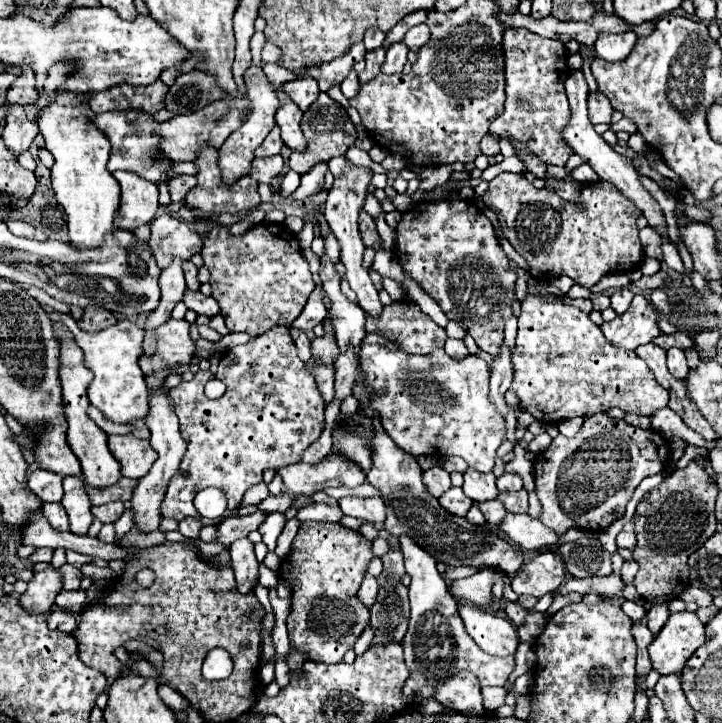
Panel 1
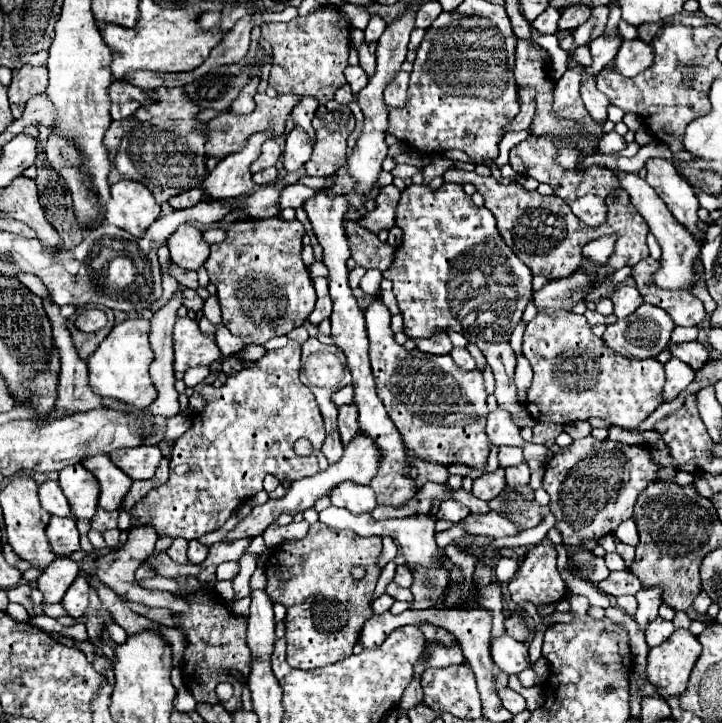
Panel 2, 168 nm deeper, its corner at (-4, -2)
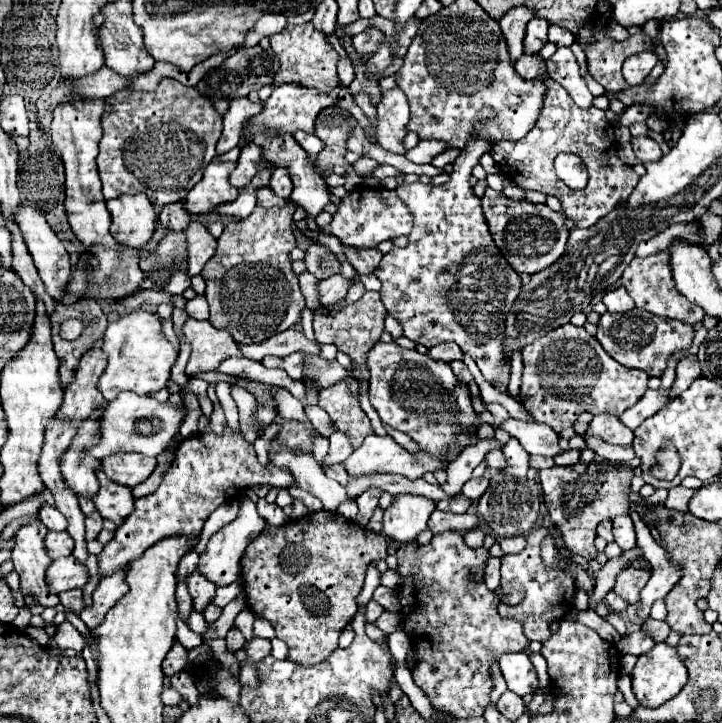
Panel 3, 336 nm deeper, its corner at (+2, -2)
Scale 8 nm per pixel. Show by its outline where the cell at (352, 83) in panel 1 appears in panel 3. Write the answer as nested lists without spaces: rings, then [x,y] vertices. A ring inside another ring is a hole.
[[[340,58],[338,62],[338,78],[344,86],[350,86],[352,80],[356,78],[356,72],[354,72],[354,64],[350,58]]]

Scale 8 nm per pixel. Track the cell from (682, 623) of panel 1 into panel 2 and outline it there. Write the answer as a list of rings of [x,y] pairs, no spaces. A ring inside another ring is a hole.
[[[674,630],[664,644],[650,648],[646,678],[662,698],[680,696],[686,690],[700,650],[698,638],[688,630]]]

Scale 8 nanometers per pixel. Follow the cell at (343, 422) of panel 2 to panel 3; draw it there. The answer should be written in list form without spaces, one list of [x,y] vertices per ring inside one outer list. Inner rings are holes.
[[[340,430],[332,432],[332,436],[328,440],[330,440],[330,452],[326,454],[322,466],[342,464],[348,458],[348,454],[354,450],[352,444],[350,444],[350,440],[348,440],[348,436],[344,432],[340,432]]]

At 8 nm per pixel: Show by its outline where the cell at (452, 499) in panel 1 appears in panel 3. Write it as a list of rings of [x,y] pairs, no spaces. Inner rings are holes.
[[[460,496],[460,498],[452,498],[452,500],[442,500],[442,502],[436,502],[436,508],[442,510],[442,512],[456,512],[456,514],[464,514],[468,512],[470,508],[470,500]]]

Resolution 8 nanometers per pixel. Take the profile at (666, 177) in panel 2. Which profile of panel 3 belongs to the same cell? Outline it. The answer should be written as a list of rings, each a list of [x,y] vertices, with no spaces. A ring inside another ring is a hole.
[[[648,136],[632,138],[632,146],[634,146],[634,154],[640,162],[658,162],[662,158],[662,150],[660,150],[658,142],[650,140]]]

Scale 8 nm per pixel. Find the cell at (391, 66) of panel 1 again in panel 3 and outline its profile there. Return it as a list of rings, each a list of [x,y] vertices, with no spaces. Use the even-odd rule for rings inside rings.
[[[400,86],[382,90],[376,110],[380,116],[380,142],[378,144],[388,152],[404,154],[406,148],[402,146],[402,138],[406,136],[404,126],[408,124],[408,102]]]

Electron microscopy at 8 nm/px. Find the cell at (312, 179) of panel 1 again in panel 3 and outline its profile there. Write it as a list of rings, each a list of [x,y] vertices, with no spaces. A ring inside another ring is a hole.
[[[270,186],[260,188],[256,192],[256,196],[258,196],[258,206],[262,206],[262,208],[272,208],[272,206],[282,208],[282,206],[290,204],[290,198],[280,198],[274,190],[270,190]]]

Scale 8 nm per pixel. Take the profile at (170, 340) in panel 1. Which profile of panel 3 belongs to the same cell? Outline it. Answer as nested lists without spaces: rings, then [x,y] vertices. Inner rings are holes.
[[[188,318],[182,326],[182,334],[192,346],[186,366],[188,376],[216,370],[218,364],[230,356],[242,356],[234,338],[226,330],[216,330],[208,320]]]

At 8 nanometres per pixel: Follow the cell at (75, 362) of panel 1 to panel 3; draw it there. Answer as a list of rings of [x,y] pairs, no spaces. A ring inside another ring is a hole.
[[[96,470],[96,476],[100,482],[100,490],[94,498],[94,506],[106,520],[112,520],[118,526],[132,512],[132,492],[128,486],[110,480],[102,470]]]

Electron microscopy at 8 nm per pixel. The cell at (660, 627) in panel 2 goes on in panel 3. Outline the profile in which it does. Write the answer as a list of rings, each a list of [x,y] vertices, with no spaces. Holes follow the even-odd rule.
[[[636,630],[628,636],[622,636],[616,644],[616,648],[622,652],[622,654],[634,654],[634,656],[640,656],[640,654],[646,654],[648,650],[652,650],[656,646],[656,640],[646,634],[644,630]]]

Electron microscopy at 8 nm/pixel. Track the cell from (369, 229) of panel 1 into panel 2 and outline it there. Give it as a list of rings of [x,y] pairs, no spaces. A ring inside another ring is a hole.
[[[346,220],[346,238],[350,238],[350,256],[356,260],[358,266],[370,270],[386,270],[392,264],[394,248],[378,240],[376,234],[368,232],[354,220]]]

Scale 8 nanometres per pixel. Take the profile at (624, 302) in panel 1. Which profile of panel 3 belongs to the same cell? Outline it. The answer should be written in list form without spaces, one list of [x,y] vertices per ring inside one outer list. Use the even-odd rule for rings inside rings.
[[[624,286],[606,292],[604,298],[602,298],[602,302],[606,304],[608,312],[628,312],[628,310],[634,308],[634,300],[630,298],[630,294],[626,292]]]

